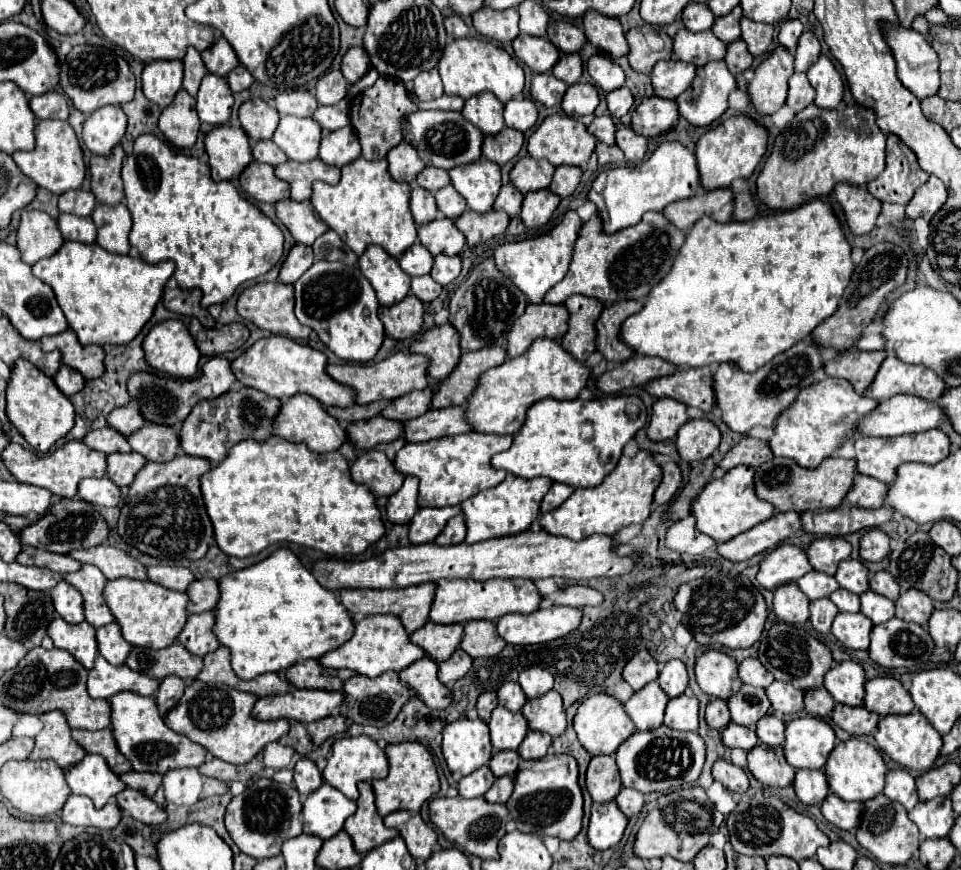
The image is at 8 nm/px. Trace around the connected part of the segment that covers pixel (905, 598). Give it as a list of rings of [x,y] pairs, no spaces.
[[[915,588],[903,592],[895,604],[897,604],[895,616],[899,616],[901,620],[907,620],[907,622],[921,624],[921,626],[925,626],[929,622],[929,616],[933,612],[933,600]]]

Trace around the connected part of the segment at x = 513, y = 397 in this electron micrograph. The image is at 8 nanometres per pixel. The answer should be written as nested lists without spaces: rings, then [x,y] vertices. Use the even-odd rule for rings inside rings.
[[[539,338],[529,346],[529,350],[523,352],[523,356],[505,360],[501,366],[495,366],[495,368],[491,368],[491,370],[487,370],[479,376],[477,388],[473,390],[473,396],[469,398],[469,402],[465,404],[465,418],[467,418],[473,432],[481,432],[481,434],[515,434],[523,426],[527,408],[531,404],[535,404],[537,400],[543,400],[543,398],[575,400],[579,396],[581,388],[585,388],[589,372],[591,372],[589,366],[577,362],[575,358],[571,358],[571,354],[567,354],[557,340]]]

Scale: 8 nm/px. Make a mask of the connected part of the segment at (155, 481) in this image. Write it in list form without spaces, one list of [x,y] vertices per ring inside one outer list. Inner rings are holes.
[[[187,454],[175,456],[165,464],[147,462],[129,486],[117,524],[119,536],[143,554],[165,562],[203,558],[213,540],[213,528],[203,504],[199,476],[209,468],[207,460]]]

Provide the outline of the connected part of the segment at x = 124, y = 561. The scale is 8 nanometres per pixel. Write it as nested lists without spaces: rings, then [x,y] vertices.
[[[99,544],[95,548],[87,548],[87,550],[71,550],[71,554],[67,554],[67,556],[75,558],[83,564],[97,566],[105,574],[107,580],[117,580],[117,578],[147,580],[145,566],[111,544]]]

